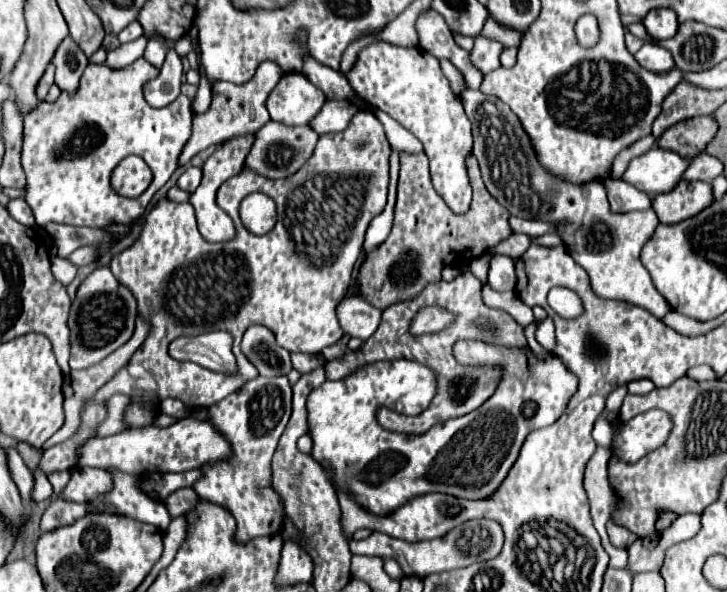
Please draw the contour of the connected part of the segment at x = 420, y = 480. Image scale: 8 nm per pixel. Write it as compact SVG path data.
M458 341L454 347L454 357L458 357L458 361L464 365L498 363L504 369L502 383L498 385L498 391L476 411L458 419L450 419L446 423L436 423L422 435L386 431L376 421L376 409L380 405L386 405L388 409L396 413L422 413L430 405L436 393L436 381L434 381L434 373L428 371L428 367L420 363L412 363L404 359L372 363L352 373L348 379L324 381L318 389L310 393L308 397L310 431L308 433L314 443L310 455L316 459L316 463L324 467L334 489L346 491L346 495L350 495L362 509L374 515L388 515L390 511L396 511L408 499L434 493L434 491L448 493L460 499L470 499L470 501L490 499L490 495L498 491L510 467L514 465L526 435L534 429L552 425L564 413L570 397L576 393L576 387L578 387L576 377L562 365L558 357L550 355L548 359L538 361L530 353L530 349L512 351L506 347L486 345L482 341Z

